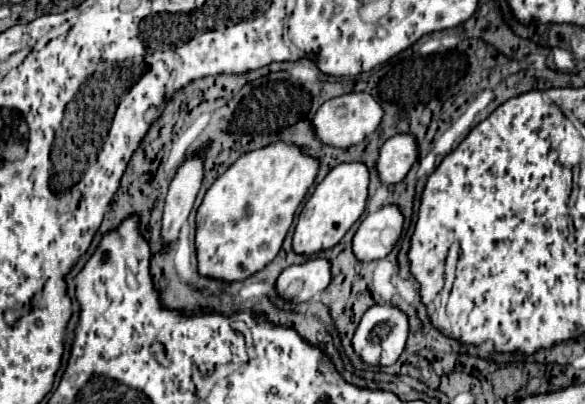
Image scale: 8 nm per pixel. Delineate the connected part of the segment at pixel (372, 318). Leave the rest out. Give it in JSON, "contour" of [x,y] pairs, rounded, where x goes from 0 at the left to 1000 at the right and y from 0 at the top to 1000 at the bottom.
{"contour":[[[639,755],[632,760],[622,785],[615,790],[615,804],[609,809],[609,824],[602,834],[602,859],[609,879],[626,899],[626,903],[650,903],[663,908],[680,894],[691,849],[697,834],[697,795],[694,780],[670,755]]]}

